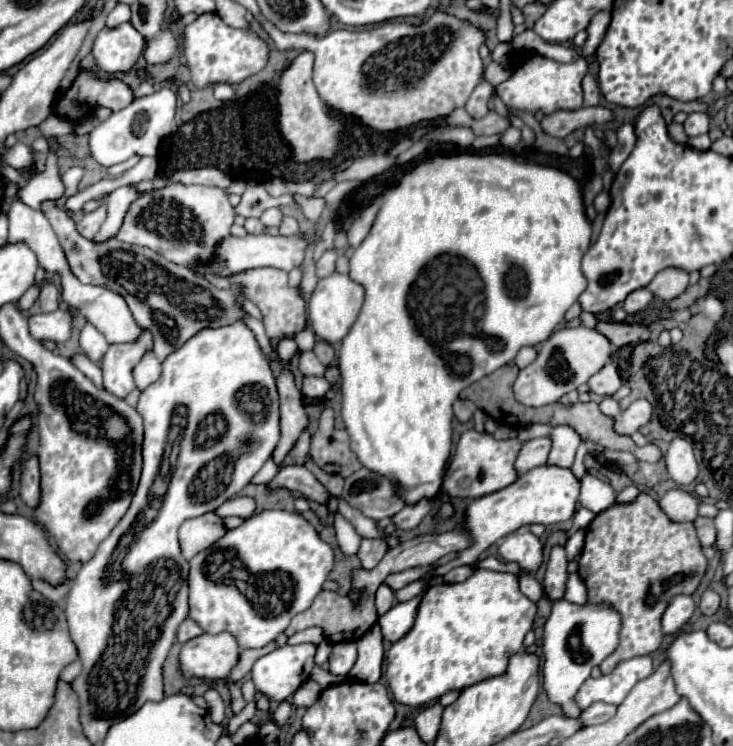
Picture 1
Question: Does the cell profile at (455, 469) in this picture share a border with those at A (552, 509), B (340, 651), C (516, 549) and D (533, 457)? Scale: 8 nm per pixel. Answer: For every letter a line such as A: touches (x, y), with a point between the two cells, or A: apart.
A: touches (495, 491)
B: apart
C: apart
D: touches (515, 460)

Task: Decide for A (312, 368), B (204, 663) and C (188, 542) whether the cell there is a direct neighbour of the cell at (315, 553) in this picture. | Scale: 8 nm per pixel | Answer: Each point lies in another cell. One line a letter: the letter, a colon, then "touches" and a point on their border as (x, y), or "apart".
A: apart
B: touches (229, 633)
C: touches (209, 547)

